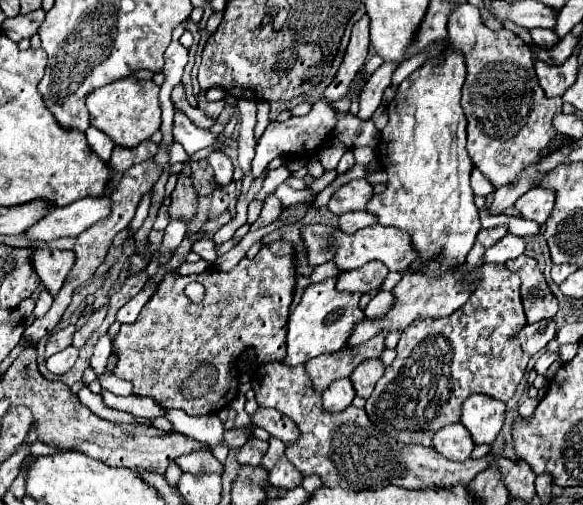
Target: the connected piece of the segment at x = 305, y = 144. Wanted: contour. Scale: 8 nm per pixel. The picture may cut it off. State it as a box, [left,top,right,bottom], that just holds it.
[252,101,337,178]

